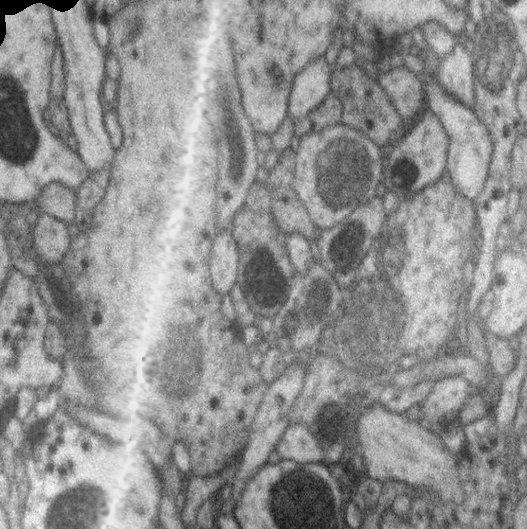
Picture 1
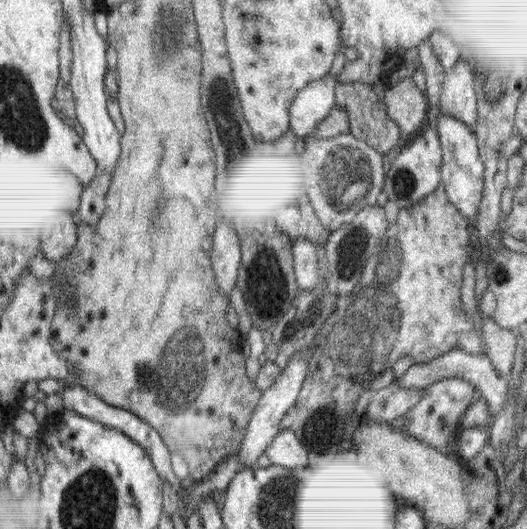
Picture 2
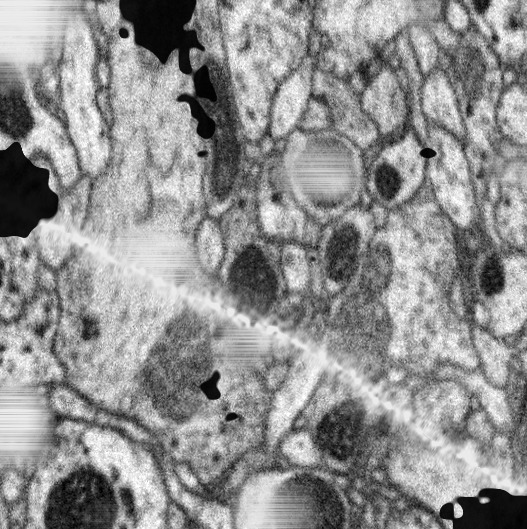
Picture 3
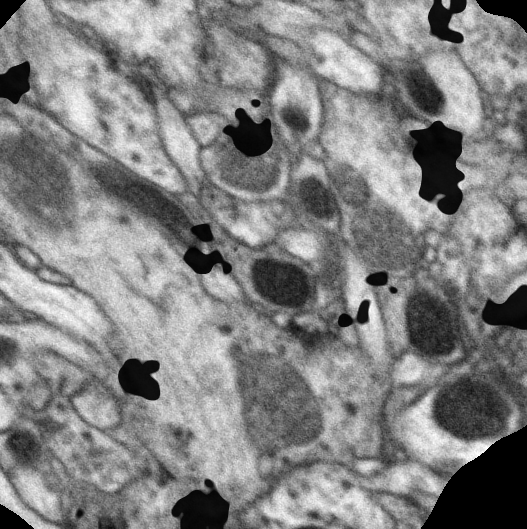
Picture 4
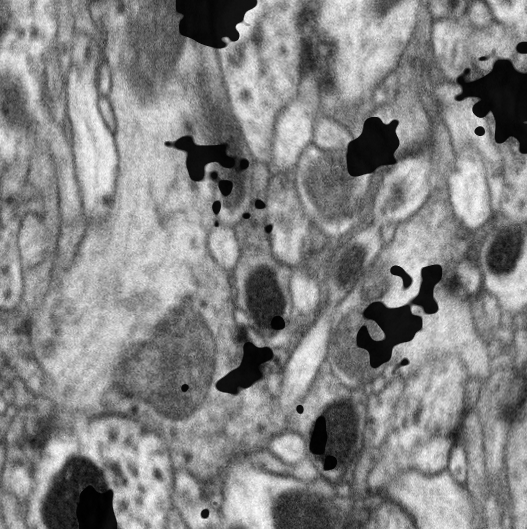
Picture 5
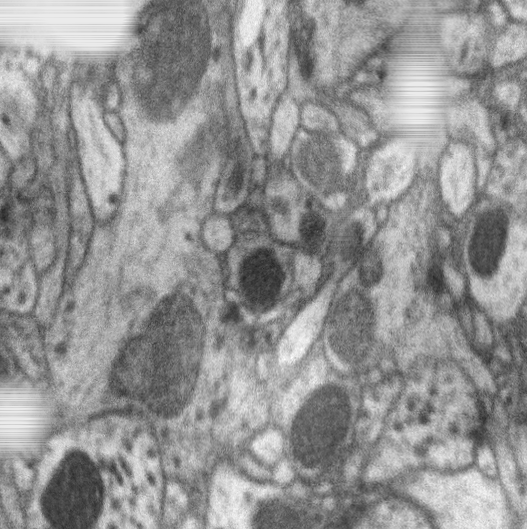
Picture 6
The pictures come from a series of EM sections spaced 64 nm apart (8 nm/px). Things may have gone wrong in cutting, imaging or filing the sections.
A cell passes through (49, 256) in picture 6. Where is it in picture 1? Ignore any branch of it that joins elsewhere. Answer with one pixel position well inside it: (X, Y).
(51, 243)

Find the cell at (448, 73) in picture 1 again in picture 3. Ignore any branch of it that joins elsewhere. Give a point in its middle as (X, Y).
(440, 103)

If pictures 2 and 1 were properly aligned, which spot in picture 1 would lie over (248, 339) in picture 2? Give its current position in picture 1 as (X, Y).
(249, 327)

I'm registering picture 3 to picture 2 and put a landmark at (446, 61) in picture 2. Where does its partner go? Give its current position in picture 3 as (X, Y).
(422, 58)

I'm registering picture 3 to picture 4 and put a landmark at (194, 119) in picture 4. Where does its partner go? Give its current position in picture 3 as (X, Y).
(314, 105)

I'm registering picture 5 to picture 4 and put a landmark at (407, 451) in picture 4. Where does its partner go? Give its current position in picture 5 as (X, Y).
(225, 502)

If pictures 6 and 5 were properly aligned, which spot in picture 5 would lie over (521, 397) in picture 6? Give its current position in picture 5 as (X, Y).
(510, 384)

